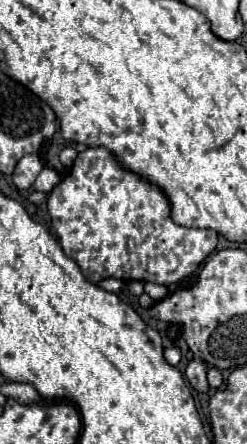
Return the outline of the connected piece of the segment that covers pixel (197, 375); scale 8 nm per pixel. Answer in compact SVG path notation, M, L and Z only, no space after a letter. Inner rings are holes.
M197 359L191 361L187 365L185 377L189 379L189 383L195 391L207 391L209 389L209 385L207 385L207 367L205 367L203 361L197 361Z

